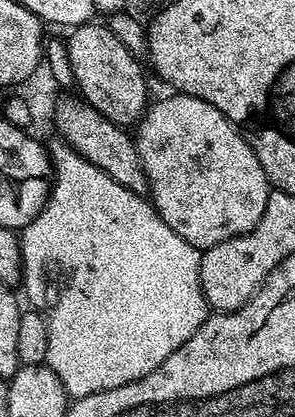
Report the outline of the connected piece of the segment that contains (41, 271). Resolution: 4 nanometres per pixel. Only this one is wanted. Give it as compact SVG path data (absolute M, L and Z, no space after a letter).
M55 139L55 142L49 145L49 156L53 170L51 196L43 204L42 211L23 228L19 238L23 260L21 289L27 292L27 297L31 300L30 308L42 313L47 320L49 329L49 347L45 362L47 368L59 376L68 398L78 399L113 387L121 387L125 383L133 383L149 375L157 366L165 363L165 359L169 359L169 355L173 355L177 347L184 345L193 335L193 331L201 327L201 323L205 323L205 319L209 316L209 306L201 291L200 250L193 248L185 239L181 239L181 235L177 235L173 227L169 227L169 223L161 219L161 215L144 194L134 193L109 175L105 175L105 171L93 167L93 163L89 163L77 151L70 149L67 142L62 139Z

